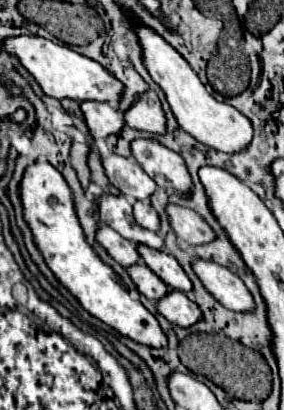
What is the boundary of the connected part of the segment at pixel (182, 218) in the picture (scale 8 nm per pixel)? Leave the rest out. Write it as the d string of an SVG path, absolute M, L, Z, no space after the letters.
M168 205L166 211L178 239L188 245L206 245L216 239L216 231L196 211L180 205Z

